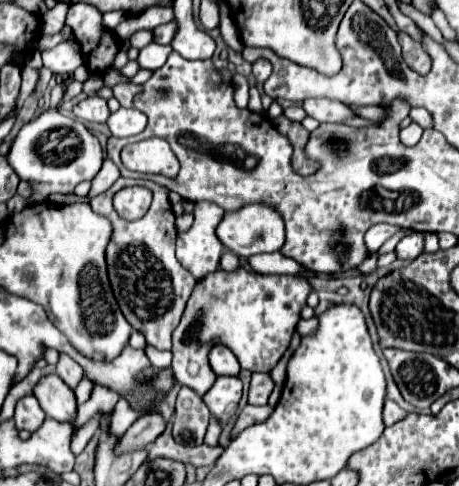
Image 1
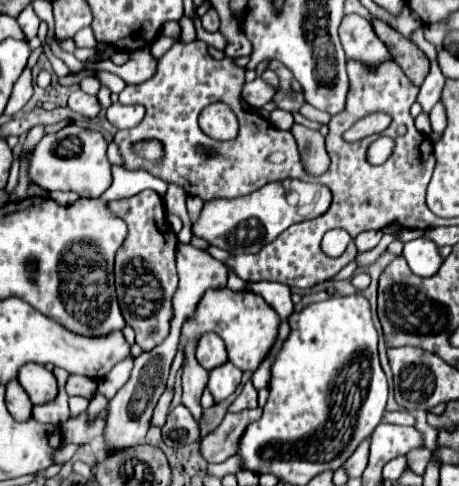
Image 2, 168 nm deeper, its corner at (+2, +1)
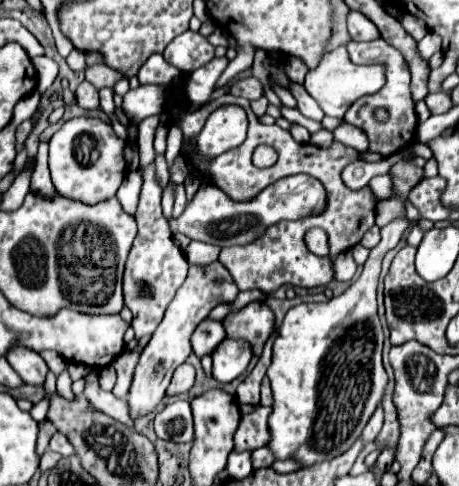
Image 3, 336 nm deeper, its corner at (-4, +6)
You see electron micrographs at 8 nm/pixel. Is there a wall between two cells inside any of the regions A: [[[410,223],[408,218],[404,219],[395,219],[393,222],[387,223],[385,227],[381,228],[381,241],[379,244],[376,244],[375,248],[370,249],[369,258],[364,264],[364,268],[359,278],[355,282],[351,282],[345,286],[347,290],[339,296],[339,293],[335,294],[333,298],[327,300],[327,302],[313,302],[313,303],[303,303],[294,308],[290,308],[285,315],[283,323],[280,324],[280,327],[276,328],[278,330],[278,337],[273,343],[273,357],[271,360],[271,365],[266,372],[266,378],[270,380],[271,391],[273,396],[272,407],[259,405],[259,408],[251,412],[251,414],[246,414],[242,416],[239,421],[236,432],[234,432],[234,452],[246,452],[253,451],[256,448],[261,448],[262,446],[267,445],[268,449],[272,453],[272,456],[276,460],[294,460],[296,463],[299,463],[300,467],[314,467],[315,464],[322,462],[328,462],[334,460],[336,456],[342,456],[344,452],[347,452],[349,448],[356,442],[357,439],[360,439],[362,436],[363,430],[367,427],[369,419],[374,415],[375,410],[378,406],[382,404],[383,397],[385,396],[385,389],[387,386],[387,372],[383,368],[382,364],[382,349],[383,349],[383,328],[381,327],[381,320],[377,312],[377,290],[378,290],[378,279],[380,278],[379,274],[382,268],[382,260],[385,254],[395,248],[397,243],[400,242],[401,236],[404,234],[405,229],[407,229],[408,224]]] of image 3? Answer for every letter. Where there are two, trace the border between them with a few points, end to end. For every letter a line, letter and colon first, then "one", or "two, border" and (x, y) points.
A: two, border (272, 407), (267, 417), (268, 438), (266, 444)

